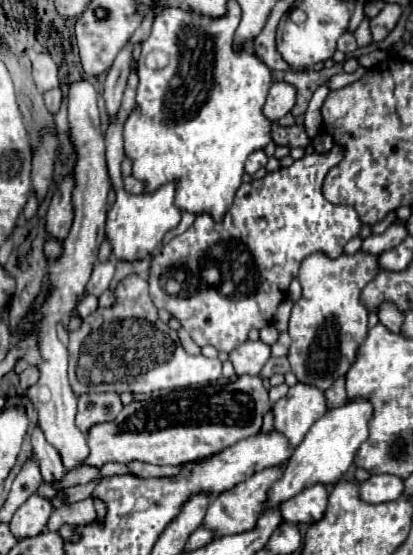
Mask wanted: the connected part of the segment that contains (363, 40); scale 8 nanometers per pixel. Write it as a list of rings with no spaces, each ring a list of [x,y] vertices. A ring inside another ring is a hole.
[[[365,17],[363,23],[357,27],[355,39],[357,39],[357,45],[359,45],[359,47],[371,45],[371,33],[369,33],[369,19],[367,19],[367,17]]]

